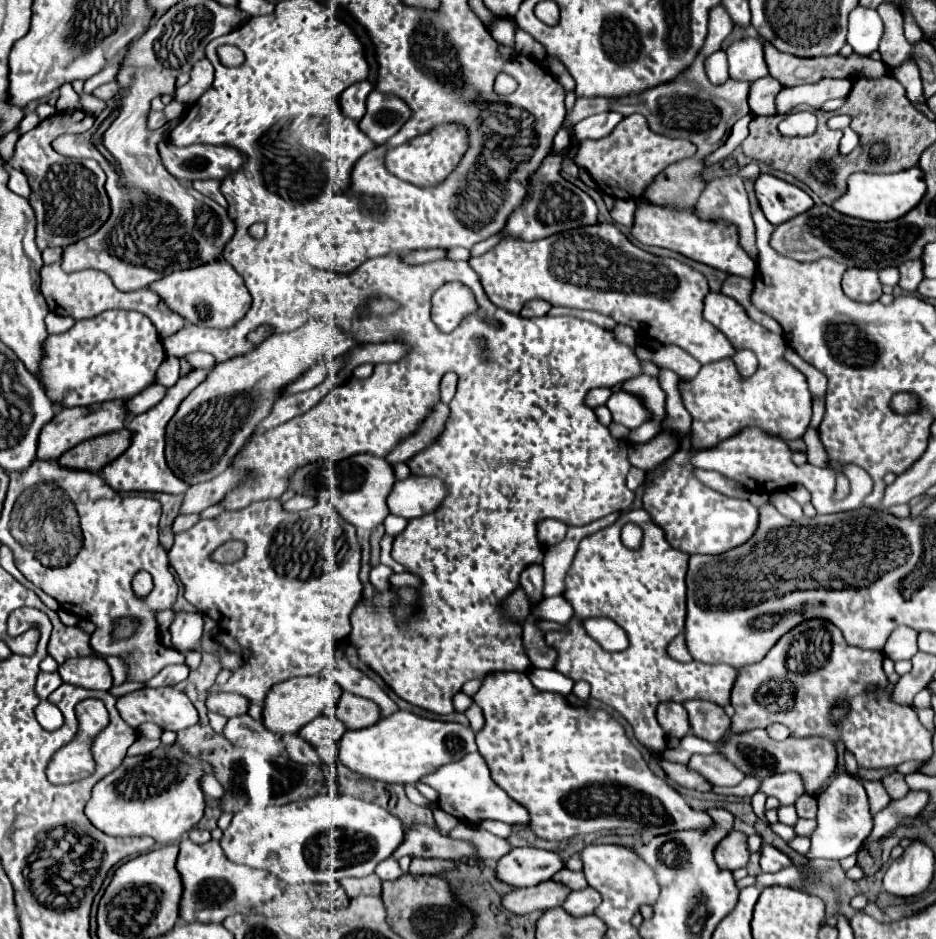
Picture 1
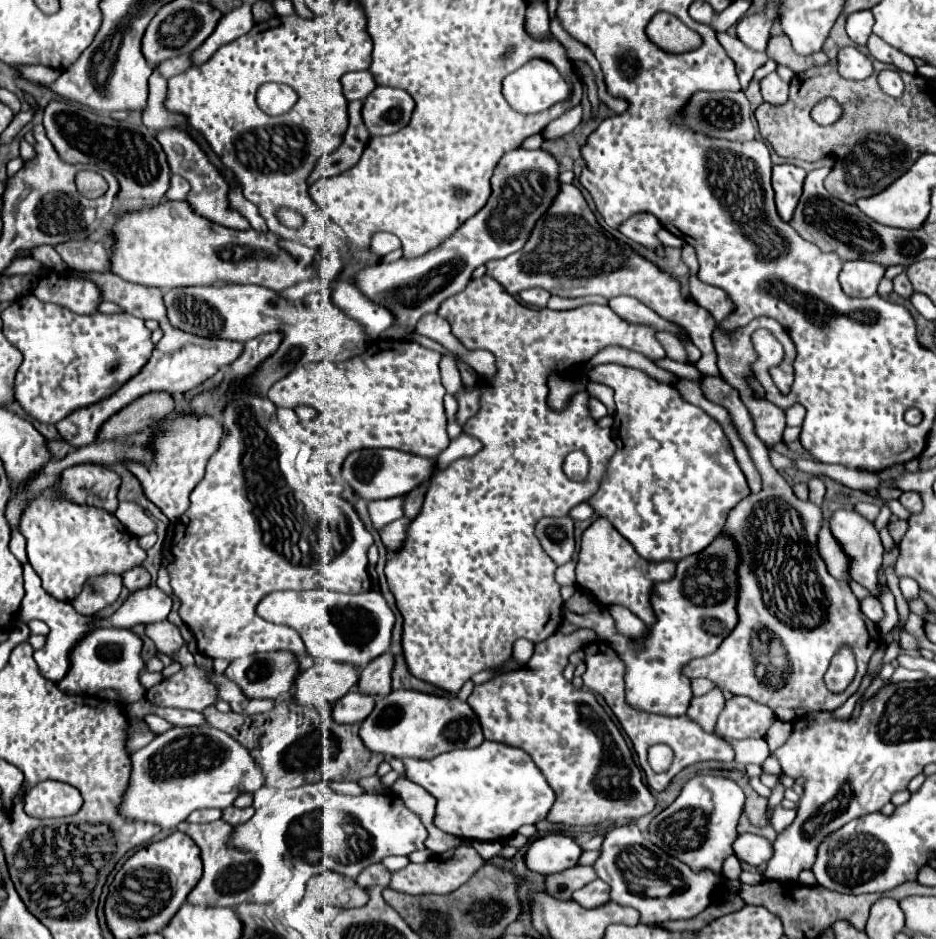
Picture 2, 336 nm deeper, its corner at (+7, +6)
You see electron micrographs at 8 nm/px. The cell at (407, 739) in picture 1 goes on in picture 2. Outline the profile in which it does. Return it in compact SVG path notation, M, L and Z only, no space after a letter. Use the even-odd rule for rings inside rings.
M393 690L383 700L379 698L373 712L361 722L359 736L375 754L419 760L435 758L437 754L451 752L453 748L477 748L485 740L479 720L467 702L415 690Z

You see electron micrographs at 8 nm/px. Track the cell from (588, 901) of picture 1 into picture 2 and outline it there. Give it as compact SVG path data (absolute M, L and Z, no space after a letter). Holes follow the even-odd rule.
M593 880L591 884L575 890L573 900L583 908L597 908L609 900L609 886L603 880Z

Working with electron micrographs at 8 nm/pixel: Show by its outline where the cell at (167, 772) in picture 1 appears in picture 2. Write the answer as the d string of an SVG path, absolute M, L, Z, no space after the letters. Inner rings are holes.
M177 726L157 734L143 750L131 754L131 780L117 810L127 820L151 822L161 830L173 830L193 810L223 810L231 806L239 794L255 792L261 786L261 770L249 752L231 736L209 726Z

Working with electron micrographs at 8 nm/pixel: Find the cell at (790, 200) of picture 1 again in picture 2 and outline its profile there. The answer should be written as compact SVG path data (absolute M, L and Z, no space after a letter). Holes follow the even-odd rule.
M783 164L783 166L773 166L773 190L775 190L775 204L777 212L783 222L791 220L791 214L799 202L801 188L805 180L805 170Z

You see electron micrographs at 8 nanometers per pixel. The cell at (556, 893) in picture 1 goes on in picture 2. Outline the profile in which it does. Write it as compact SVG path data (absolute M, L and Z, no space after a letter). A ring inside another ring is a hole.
M573 866L569 870L549 874L545 878L545 890L547 890L547 894L551 894L559 900L569 900L577 888L583 888L585 884L593 882L595 878L597 878L597 874L591 870L591 866Z

